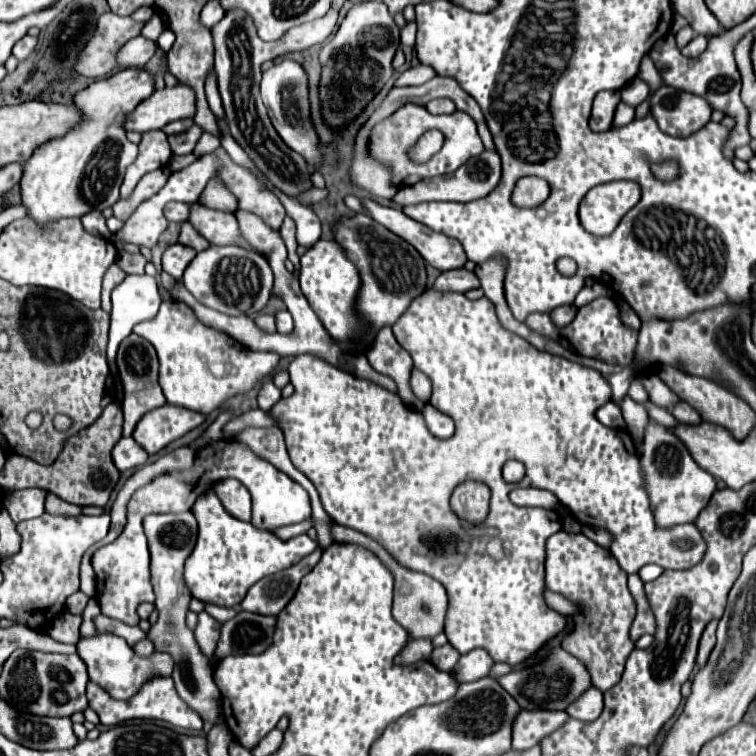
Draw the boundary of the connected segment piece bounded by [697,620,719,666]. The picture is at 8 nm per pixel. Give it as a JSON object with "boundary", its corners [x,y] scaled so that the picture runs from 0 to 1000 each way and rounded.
{"boundary":[[[940,820],[927,841],[927,849],[925,849],[925,865],[922,865],[922,881],[933,881],[943,854],[946,854],[946,833],[948,833],[948,823],[951,820]]]}

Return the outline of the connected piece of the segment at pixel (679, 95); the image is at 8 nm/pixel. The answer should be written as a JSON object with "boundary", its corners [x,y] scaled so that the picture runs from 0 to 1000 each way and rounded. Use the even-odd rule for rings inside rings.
{"boundary":[[[877,111],[874,116],[869,116],[866,122],[861,122],[858,127],[858,148],[866,156],[869,167],[885,177],[885,180],[911,180],[914,175],[925,172],[927,167],[933,167],[940,156],[940,143],[935,140],[935,135],[925,127],[917,127],[911,122],[896,119],[896,116],[885,116],[882,111]]]}

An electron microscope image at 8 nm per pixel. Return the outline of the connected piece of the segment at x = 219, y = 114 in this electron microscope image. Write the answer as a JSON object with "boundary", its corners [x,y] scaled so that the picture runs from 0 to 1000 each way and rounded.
{"boundary":[[[276,98],[276,106],[271,108],[271,122],[276,142],[287,157],[296,156],[296,144],[292,128],[288,120],[288,112],[284,111],[284,98]]]}

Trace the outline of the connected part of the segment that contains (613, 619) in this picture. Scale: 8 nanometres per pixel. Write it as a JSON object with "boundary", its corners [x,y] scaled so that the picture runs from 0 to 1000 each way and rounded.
{"boundary":[[[745,701],[724,714],[721,751],[724,778],[771,804],[771,810],[758,817],[758,836],[745,844],[745,857],[774,878],[784,907],[803,915],[821,899],[827,873],[840,857],[832,844],[832,831],[840,817],[840,794],[829,778],[829,759],[800,725],[771,706],[750,706]]]}

